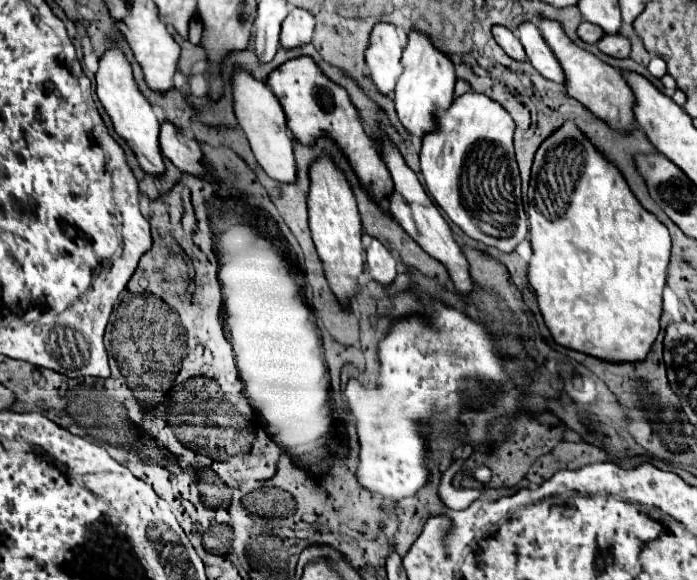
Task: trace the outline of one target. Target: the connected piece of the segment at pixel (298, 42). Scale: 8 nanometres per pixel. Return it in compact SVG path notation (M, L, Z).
M293 8L281 28L281 46L285 50L291 50L291 48L299 48L303 44L309 44L313 26L315 26L315 18L311 12L307 12L303 8Z

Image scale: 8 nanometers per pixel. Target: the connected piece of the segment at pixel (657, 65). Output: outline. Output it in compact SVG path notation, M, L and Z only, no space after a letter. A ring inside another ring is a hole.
M653 56L651 62L649 62L649 66L647 66L647 70L649 70L651 76L661 78L661 76L665 76L665 72L667 72L667 64L665 64L665 60L661 60L659 56Z

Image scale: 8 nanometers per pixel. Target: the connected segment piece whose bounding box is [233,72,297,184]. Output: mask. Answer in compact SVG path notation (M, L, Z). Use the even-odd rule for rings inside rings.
M237 72L233 76L233 96L235 96L235 114L239 120L239 126L249 138L251 150L259 162L259 166L277 182L293 184L297 178L297 164L293 156L293 142L295 138L291 132L287 132L287 118L285 112L275 98L275 94L269 90L267 84L257 82L247 72Z

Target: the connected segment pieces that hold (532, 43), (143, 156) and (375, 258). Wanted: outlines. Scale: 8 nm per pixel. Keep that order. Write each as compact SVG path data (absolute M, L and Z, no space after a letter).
M531 22L521 24L517 30L517 38L521 40L521 44L527 52L529 62L539 70L541 76L545 76L547 80L553 80L557 84L565 84L563 68L559 68L555 54L551 52L551 48L543 40L543 36L535 24L531 24Z
M113 48L105 52L105 56L99 60L99 70L97 70L97 96L105 108L105 112L111 118L111 124L117 132L117 136L129 146L129 150L135 154L137 164L147 176L153 176L155 180L165 174L165 164L159 148L159 120L151 108L151 104L145 100L145 96L139 92L131 66L123 52L119 48Z
M371 240L371 246L367 250L367 266L369 266L369 274L375 282L379 282L381 286L389 286L395 276L395 258L391 256L391 252L379 242L379 240Z

